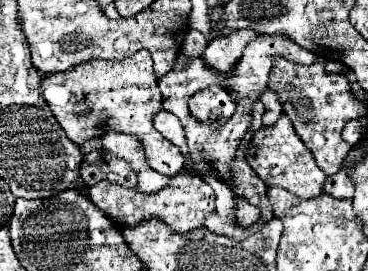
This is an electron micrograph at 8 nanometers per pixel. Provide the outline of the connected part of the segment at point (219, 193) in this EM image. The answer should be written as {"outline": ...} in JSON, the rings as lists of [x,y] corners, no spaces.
{"outline":[[[203,176],[202,179],[213,189],[215,199],[215,210],[217,214],[228,219],[233,212],[234,198],[229,186],[221,181],[217,181],[214,177]]]}

